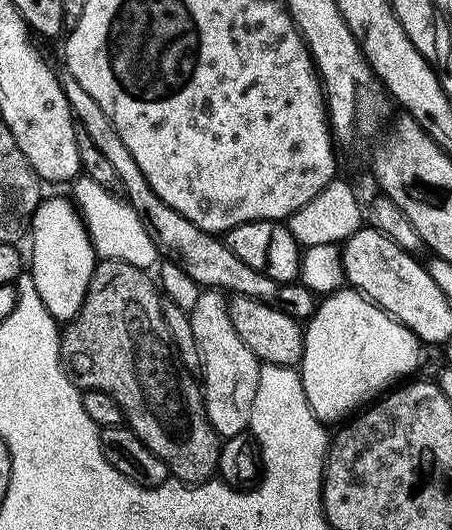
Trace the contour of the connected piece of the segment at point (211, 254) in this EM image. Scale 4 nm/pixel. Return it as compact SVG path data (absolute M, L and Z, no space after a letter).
M67 75L62 78L63 90L69 99L71 116L75 118L78 124L83 125L86 134L93 139L93 144L105 155L105 159L116 168L118 178L121 179L124 198L128 201L141 223L145 226L154 245L157 247L162 258L173 262L181 267L183 271L200 287L207 289L215 288L219 291L226 291L234 296L245 296L255 298L258 301L265 302L267 306L277 307L291 318L298 321L305 321L315 312L317 304L314 293L306 286L296 282L280 282L269 279L260 272L254 271L247 263L243 263L237 255L233 254L231 248L226 245L224 240L217 238L214 234L201 231L196 224L190 223L189 219L175 211L149 187L148 180L145 179L144 172L133 159L133 151L125 147L125 139L113 127L109 115L101 111L101 103Z

